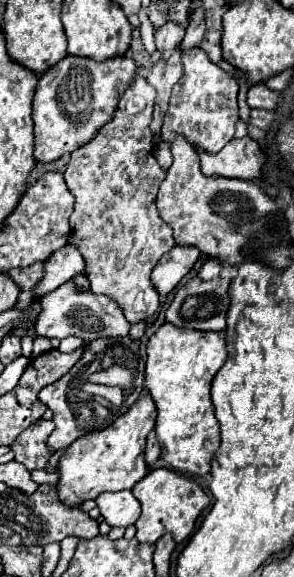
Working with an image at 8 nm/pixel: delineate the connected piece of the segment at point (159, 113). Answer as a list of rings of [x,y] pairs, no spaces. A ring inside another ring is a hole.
[[[177,47],[169,59],[159,59],[149,69],[149,75],[145,77],[147,83],[157,89],[155,113],[153,113],[153,123],[151,123],[153,133],[161,131],[163,115],[169,105],[169,93],[171,93],[171,87],[179,81],[179,77],[181,77],[181,47]]]

